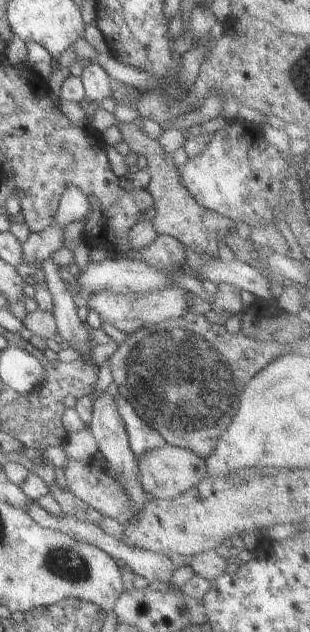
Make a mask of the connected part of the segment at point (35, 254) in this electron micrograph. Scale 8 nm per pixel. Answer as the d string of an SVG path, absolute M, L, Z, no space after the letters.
M51 223L39 231L31 232L27 239L20 243L20 261L32 264L49 258L53 251L61 247L63 228L64 226L58 227Z

